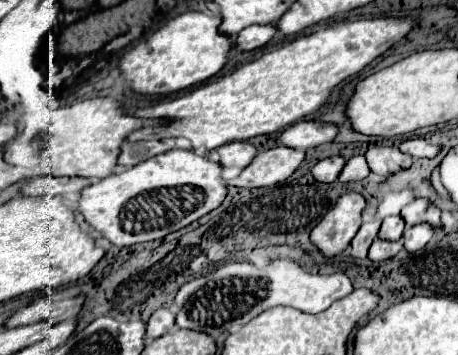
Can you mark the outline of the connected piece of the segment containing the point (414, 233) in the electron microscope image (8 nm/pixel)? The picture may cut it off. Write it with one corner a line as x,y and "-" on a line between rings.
419,223
419,225
415,225
415,227
407,227
405,233
403,233
405,249
411,251
411,253
423,249
423,247
427,245
427,241
431,239
431,235
433,235
431,225
423,225
423,223

